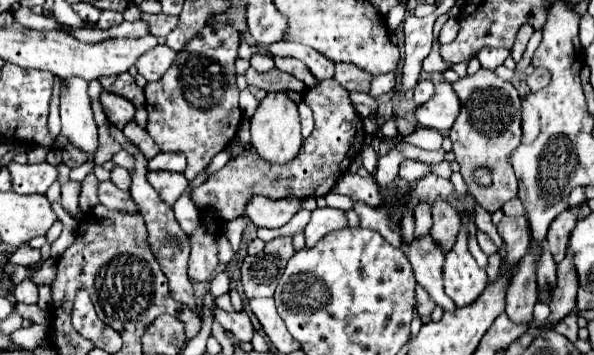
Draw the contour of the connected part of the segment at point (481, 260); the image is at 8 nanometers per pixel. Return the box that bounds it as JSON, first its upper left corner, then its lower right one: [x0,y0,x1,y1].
[468,239,488,269]

